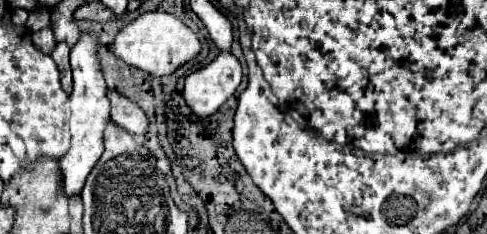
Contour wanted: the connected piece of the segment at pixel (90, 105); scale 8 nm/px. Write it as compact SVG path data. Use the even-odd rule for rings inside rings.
M82 34L78 44L70 50L70 66L74 74L74 90L70 94L70 148L60 160L62 180L64 180L64 192L66 196L76 196L82 192L82 186L86 182L86 176L94 168L94 164L100 160L104 152L102 144L102 132L104 122L110 120L110 102L106 98L106 82L100 70L100 60L96 54L96 36Z

